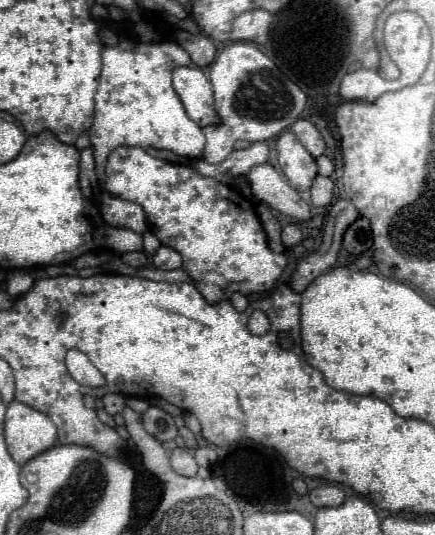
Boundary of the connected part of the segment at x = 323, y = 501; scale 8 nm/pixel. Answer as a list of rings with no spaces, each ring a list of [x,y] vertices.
[[[323,485],[323,487],[313,489],[309,493],[309,497],[315,507],[335,507],[335,505],[343,503],[345,493],[337,485]]]

